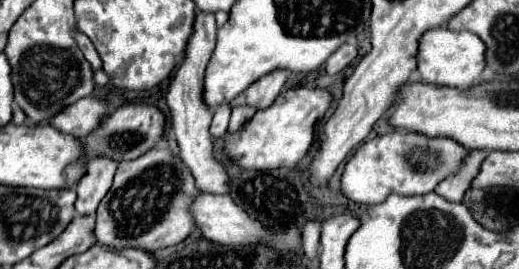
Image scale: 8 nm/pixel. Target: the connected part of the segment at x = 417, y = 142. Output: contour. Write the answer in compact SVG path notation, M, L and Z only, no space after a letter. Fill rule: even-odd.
M413 131L387 133L361 145L359 151L347 161L341 187L349 199L365 205L379 205L391 193L425 195L431 193L443 179L457 173L467 155L469 149L447 137L427 137Z

